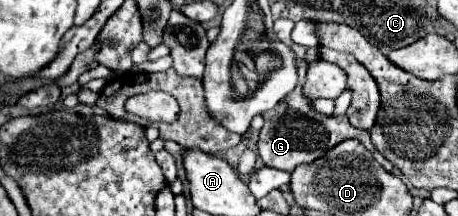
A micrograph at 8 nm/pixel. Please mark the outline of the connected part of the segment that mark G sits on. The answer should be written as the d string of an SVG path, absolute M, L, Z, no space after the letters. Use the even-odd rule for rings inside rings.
M280 18L276 20L274 24L274 32L278 36L278 40L286 42L292 46L292 50L296 52L296 62L298 62L298 74L300 74L300 80L298 80L298 86L282 100L278 102L278 106L274 106L272 110L268 110L264 114L264 126L260 130L260 138L258 138L258 154L260 158L264 160L266 166L270 168L278 168L278 170L288 170L292 172L298 164L304 164L304 162L312 162L314 158L320 158L324 156L332 146L336 146L338 142L346 140L346 138L358 138L368 150L372 150L374 158L388 170L392 172L392 162L386 160L382 154L378 154L378 150L374 150L374 144L370 142L370 132L368 130L358 130L354 126L350 126L348 118L346 116L326 116L326 114L320 114L314 110L314 104L312 100L304 98L302 94L302 86L304 86L304 80L306 80L306 70L308 70L308 62L304 60L306 56L306 46L298 46L296 42L292 42L290 38L290 32L294 28L294 22L286 20L286 18Z

